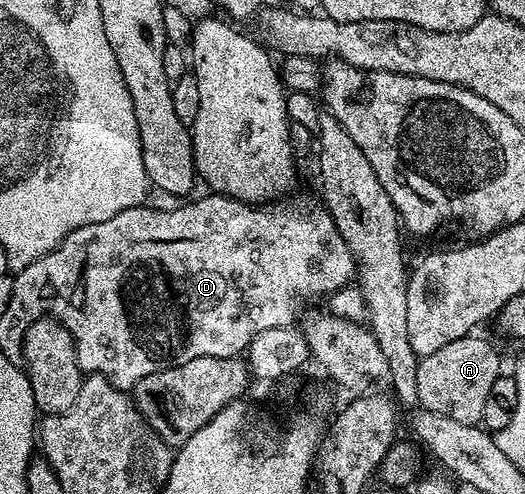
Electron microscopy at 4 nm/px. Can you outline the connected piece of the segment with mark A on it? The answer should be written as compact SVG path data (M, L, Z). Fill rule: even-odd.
M470 333L462 339L451 341L451 345L443 345L430 355L420 356L417 365L417 383L415 396L424 410L439 413L443 417L451 417L451 421L459 421L463 425L477 425L485 418L485 406L489 403L489 394L495 381L502 378L501 359L497 351L485 339L480 339L480 334Z

